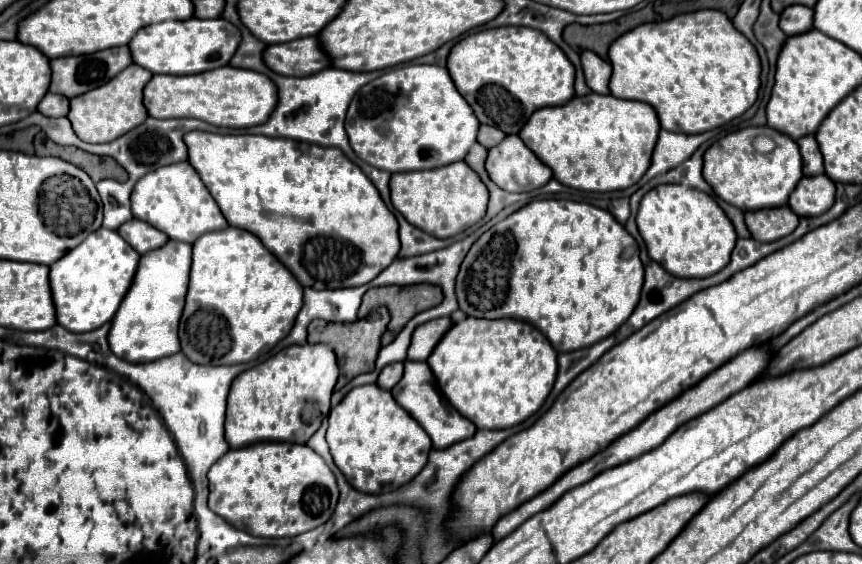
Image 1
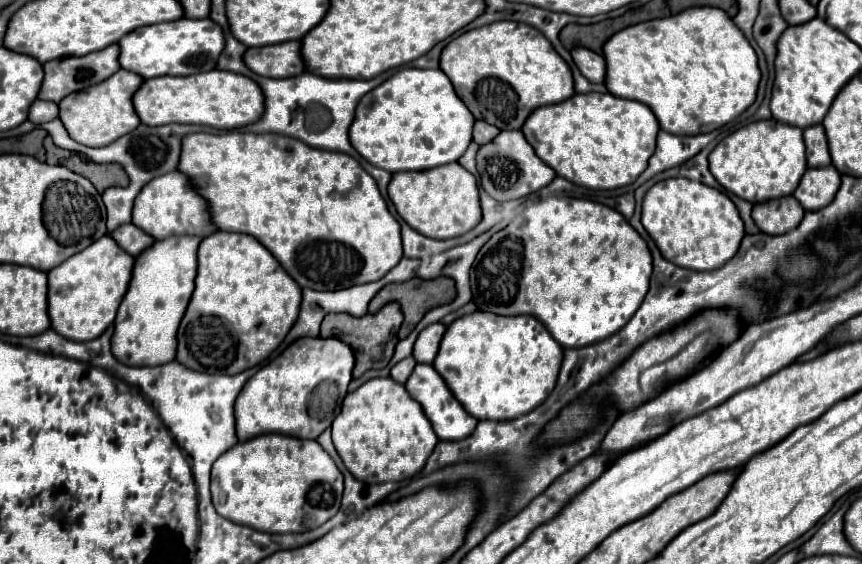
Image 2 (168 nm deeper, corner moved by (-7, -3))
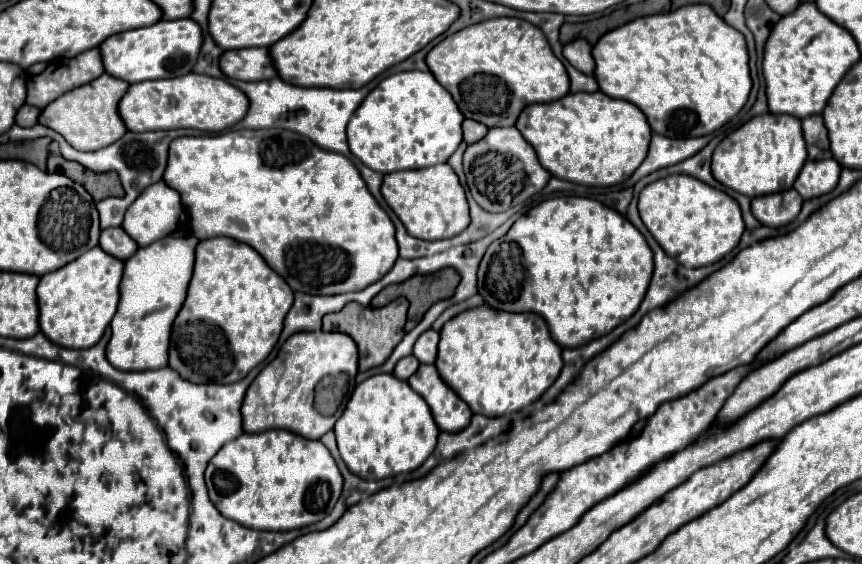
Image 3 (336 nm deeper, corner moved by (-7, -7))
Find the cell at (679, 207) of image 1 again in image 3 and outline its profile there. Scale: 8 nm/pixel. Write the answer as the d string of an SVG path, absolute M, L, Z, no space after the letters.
M685 174L667 176L645 186L639 194L639 214L665 254L693 268L721 260L739 244L745 230L741 208L731 196Z

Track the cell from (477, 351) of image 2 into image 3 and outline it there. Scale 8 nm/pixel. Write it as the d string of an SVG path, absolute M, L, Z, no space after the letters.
M489 306L465 310L441 330L435 362L449 388L481 416L511 416L533 404L563 368L561 346L553 342L545 320L537 314L497 312Z

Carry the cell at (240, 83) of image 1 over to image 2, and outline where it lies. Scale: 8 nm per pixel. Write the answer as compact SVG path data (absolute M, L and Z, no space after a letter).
M209 70L191 76L159 76L149 78L133 94L133 108L145 126L161 124L203 124L219 130L231 130L251 124L261 114L261 88L247 76Z

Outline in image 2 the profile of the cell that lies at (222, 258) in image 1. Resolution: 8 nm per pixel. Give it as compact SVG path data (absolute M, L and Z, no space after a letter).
M213 232L199 246L195 292L177 332L175 360L207 374L239 374L265 360L297 320L301 288L253 236Z

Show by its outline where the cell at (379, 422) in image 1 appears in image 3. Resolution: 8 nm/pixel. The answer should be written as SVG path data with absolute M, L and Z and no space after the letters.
M375 374L361 382L335 424L337 448L347 468L363 480L393 478L417 470L433 452L439 428L425 400L403 380L391 374Z

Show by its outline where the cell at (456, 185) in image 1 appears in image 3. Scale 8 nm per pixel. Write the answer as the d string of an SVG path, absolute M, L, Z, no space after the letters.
M449 164L387 174L381 186L381 194L389 208L399 216L407 232L421 240L453 238L461 234L471 222L465 188Z

